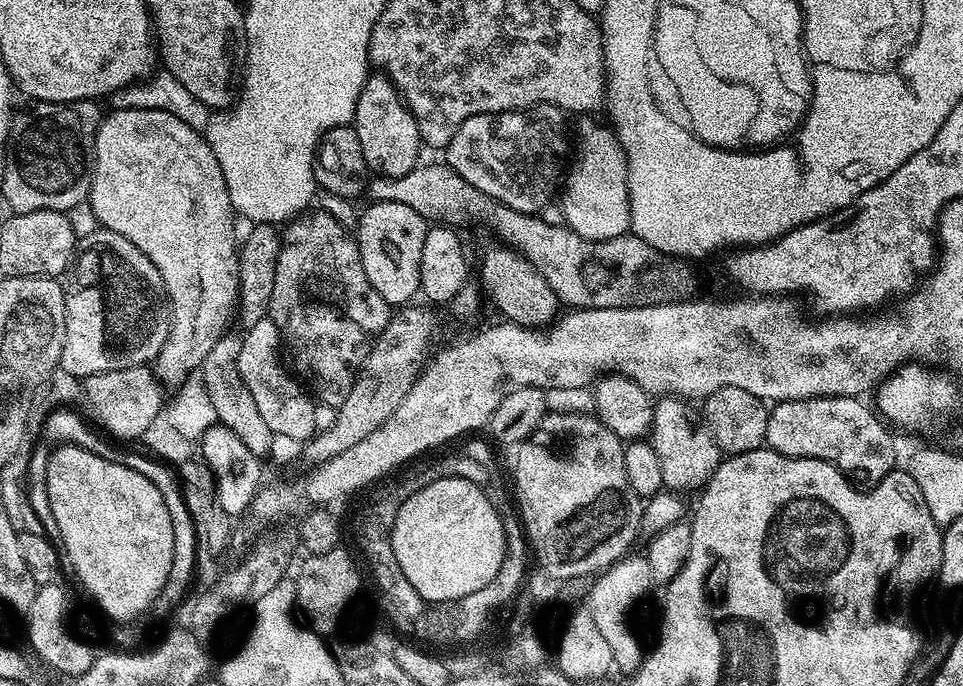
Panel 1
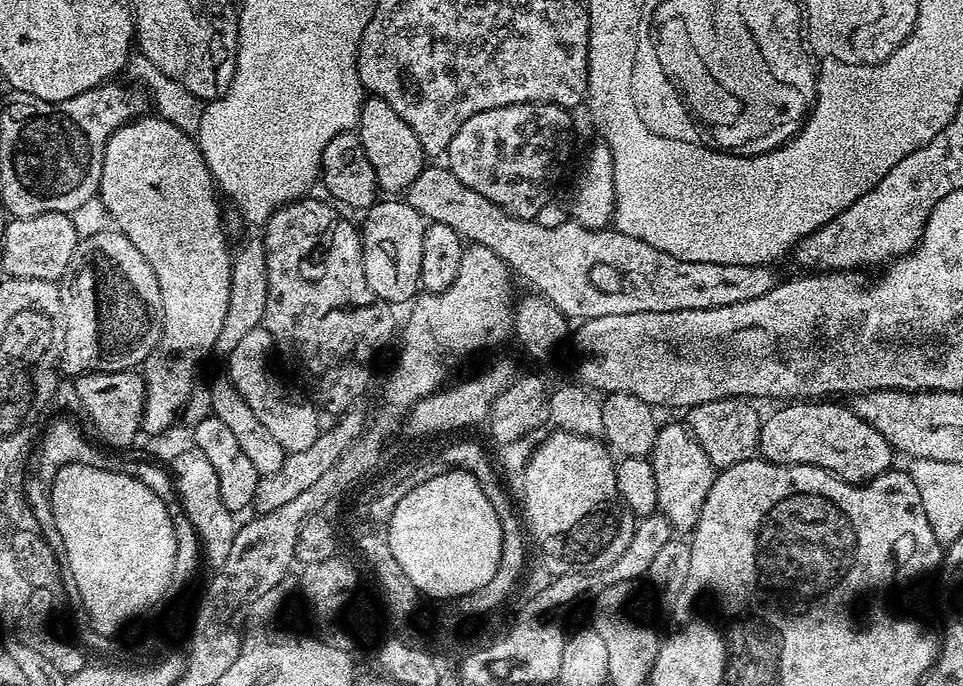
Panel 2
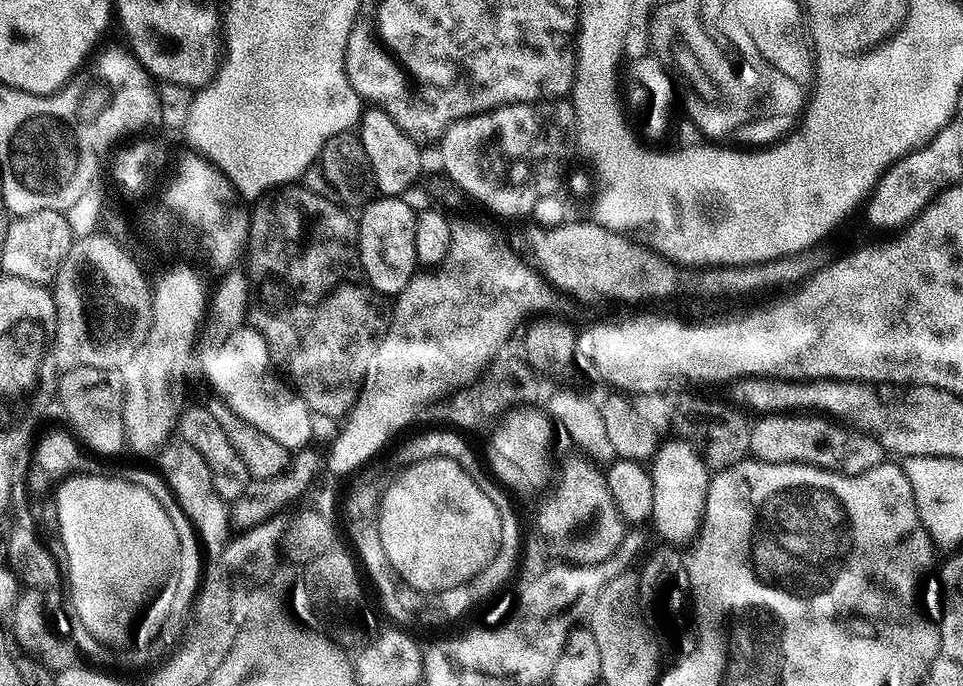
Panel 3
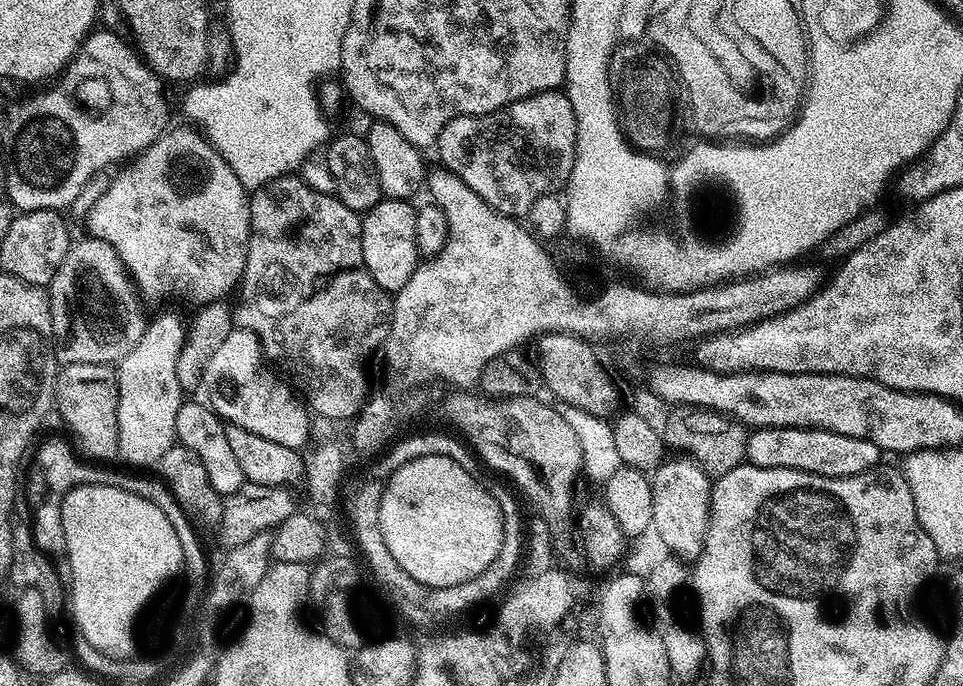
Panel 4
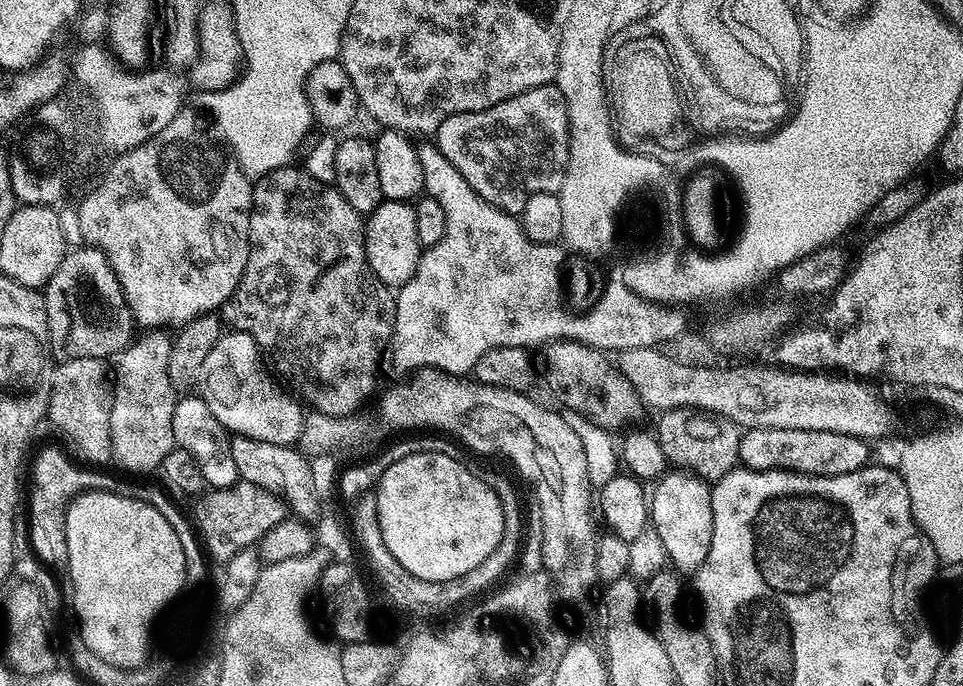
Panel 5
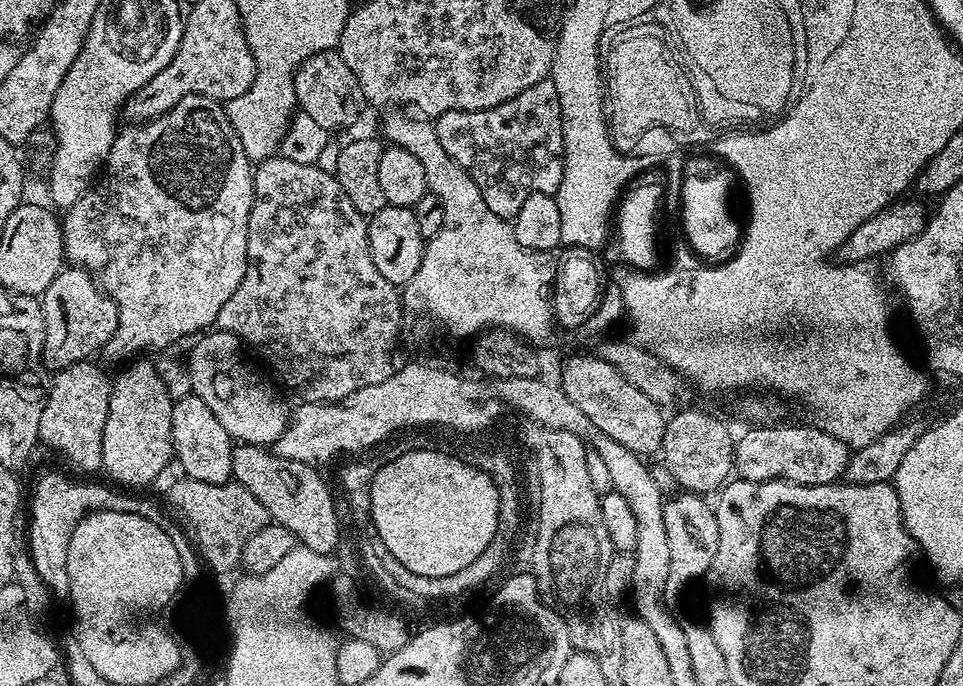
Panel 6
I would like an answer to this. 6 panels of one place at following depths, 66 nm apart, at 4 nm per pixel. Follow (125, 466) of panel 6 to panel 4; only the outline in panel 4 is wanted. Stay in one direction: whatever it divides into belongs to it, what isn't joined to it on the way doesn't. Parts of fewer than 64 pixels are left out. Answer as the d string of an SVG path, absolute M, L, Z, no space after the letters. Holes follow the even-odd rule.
M160 316L144 329L144 337L115 365L118 386L118 456L144 470L147 464L159 465L160 459L177 443L176 423L182 403L182 389L176 366L184 345L185 321Z

